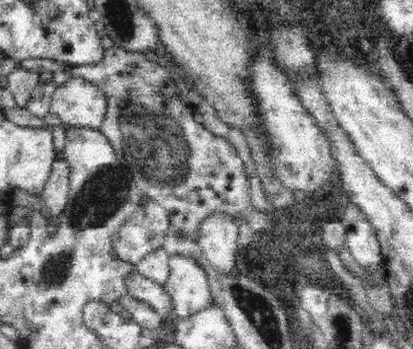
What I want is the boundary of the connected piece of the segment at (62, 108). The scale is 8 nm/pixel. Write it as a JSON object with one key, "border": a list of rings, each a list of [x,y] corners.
{"border":[[[73,74],[55,88],[49,112],[71,127],[100,131],[107,108],[108,99],[102,88],[83,76]]]}

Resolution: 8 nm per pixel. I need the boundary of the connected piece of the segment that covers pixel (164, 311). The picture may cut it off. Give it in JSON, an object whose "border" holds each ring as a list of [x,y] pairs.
{"border":[[[130,270],[123,273],[123,286],[125,294],[147,303],[166,320],[169,319],[168,312],[171,307],[167,295],[162,291],[162,285],[147,280],[136,270]]]}

